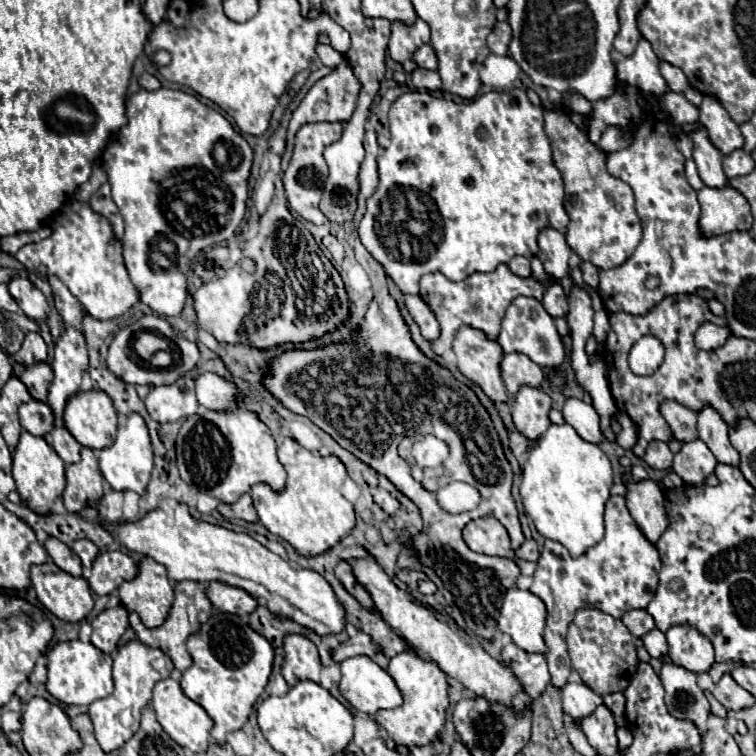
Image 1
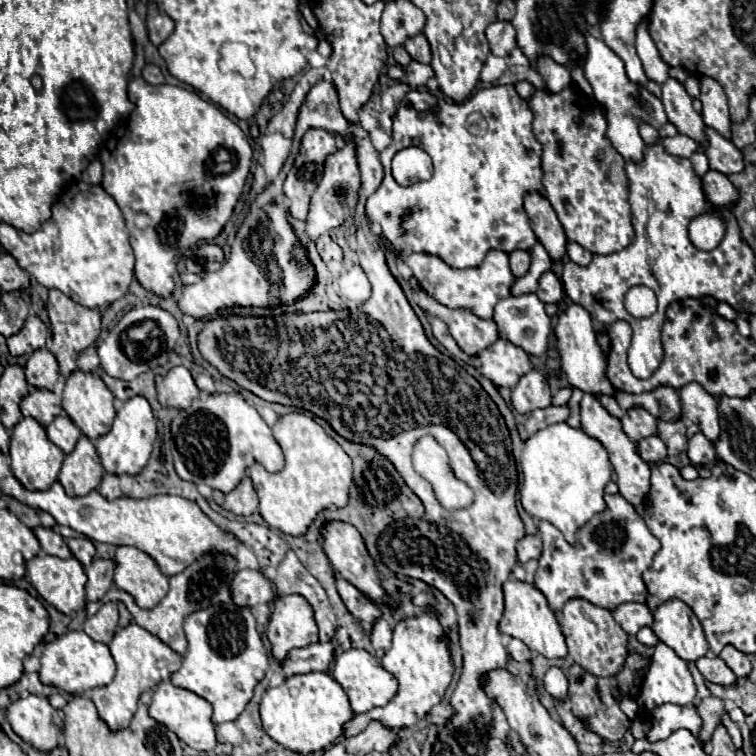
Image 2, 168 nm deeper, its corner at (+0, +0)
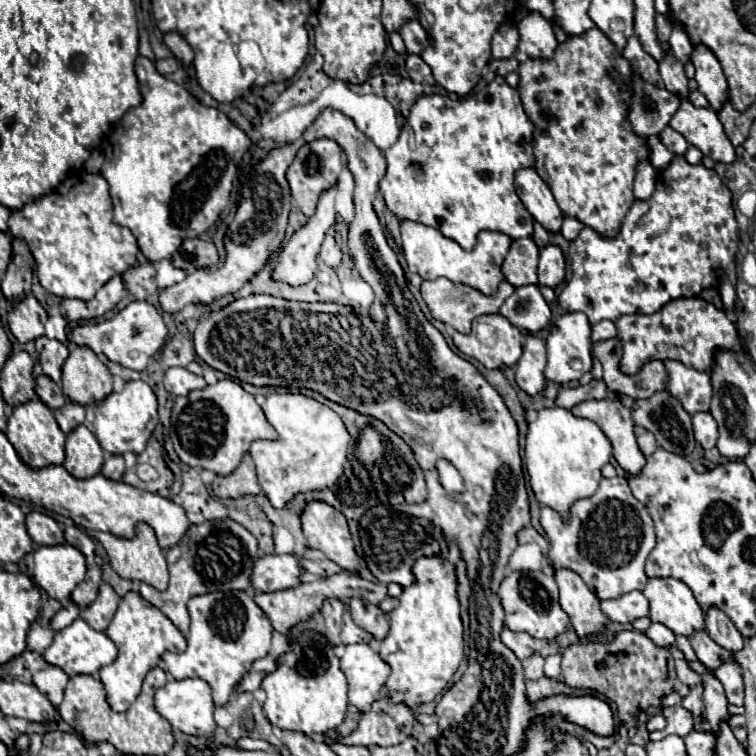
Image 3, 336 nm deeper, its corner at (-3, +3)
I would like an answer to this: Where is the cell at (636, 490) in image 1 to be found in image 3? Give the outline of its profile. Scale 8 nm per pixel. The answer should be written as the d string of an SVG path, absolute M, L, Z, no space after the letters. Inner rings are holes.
M585 400L571 408L575 416L593 420L613 444L613 456L627 474L637 474L645 466L645 456L637 446L633 434L633 420L629 408L621 400Z

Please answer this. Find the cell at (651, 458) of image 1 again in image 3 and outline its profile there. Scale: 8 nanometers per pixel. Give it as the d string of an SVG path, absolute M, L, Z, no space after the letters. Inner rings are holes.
M635 426L635 438L637 438L637 444L639 444L639 448L641 448L641 452L645 454L645 456L651 456L653 452L655 452L655 448L657 448L657 442L655 442L655 436L649 432L649 430L645 430L645 428L641 428L641 426Z

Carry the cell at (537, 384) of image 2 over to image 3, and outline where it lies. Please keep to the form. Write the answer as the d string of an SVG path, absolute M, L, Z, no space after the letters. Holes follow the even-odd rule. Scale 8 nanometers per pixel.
M525 334L523 354L517 364L515 380L521 390L525 390L529 396L541 392L547 384L547 378L543 374L547 364L547 350L543 340L539 340L535 334Z

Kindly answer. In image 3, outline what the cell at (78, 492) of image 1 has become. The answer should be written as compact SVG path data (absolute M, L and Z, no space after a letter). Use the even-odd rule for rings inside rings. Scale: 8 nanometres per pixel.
M79 424L67 434L63 466L69 474L75 478L91 478L101 472L103 462L105 452L99 446L95 434L85 424Z

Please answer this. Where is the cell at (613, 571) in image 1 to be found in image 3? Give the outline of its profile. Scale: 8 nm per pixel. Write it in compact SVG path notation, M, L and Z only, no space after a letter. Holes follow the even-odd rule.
M625 476L603 478L599 484L599 490L593 496L577 500L571 506L569 520L563 520L559 516L559 512L555 512L553 508L543 506L541 508L541 526L551 542L549 562L555 568L575 570L583 578L587 588L591 588L591 592L595 592L597 598L601 598L601 600L619 598L621 594L627 594L631 590L645 588L647 576L645 576L643 566L645 566L649 552L655 548L655 530L653 530L653 520L651 520L647 508L643 508L643 504L639 500L635 500Z

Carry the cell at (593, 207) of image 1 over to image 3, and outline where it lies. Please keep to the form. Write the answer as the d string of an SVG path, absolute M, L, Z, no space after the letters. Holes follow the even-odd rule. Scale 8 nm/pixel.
M591 28L591 32L583 32L583 36L567 36L567 40L557 46L555 56L551 60L531 60L531 58L521 60L519 68L517 68L517 76L519 76L517 92L521 96L523 110L525 110L527 118L531 120L531 124L535 128L533 130L533 150L535 150L535 170L537 170L537 174L541 176L541 170L543 170L543 180L551 188L551 192L553 192L553 196L555 196L563 214L575 216L585 226L591 226L595 232L599 232L603 236L615 236L623 218L625 218L625 214L629 212L631 204L635 202L635 198L633 198L633 178L635 178L635 172L637 172L637 164L647 160L649 154L651 154L647 138L635 136L635 132L631 128L631 122L627 120L627 92L631 92L631 90L627 90L625 86L631 84L631 80L635 80L635 76L639 76L633 70L633 64L619 52L619 48L615 48L615 44L611 44L611 40L607 40L607 36L603 36L603 32L599 32L599 28Z

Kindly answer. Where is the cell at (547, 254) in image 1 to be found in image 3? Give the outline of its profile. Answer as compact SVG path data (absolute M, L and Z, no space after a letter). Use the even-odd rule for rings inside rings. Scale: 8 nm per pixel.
M521 168L515 174L515 188L529 214L549 232L561 230L563 212L559 210L549 186L539 178L535 168Z

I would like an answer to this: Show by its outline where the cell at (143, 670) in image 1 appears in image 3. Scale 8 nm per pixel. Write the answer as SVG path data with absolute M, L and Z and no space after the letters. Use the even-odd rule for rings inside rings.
M127 592L121 598L119 608L105 632L117 644L119 654L109 666L103 666L99 670L99 678L105 684L111 708L117 712L125 712L135 702L137 694L141 692L145 674L161 662L163 652L183 652L187 646L185 636L179 632L179 628L175 628L175 624L159 608L141 598L137 592Z

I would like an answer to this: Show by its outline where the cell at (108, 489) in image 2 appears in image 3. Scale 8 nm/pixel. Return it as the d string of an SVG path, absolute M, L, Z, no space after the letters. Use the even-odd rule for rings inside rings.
M109 456L105 460L103 468L101 468L101 474L107 476L107 478L111 478L111 480L121 480L123 472L125 472L125 460L123 460L123 456Z

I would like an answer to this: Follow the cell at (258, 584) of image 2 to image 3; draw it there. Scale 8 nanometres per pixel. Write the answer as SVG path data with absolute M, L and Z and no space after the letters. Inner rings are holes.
M269 554L255 562L251 584L259 592L287 590L299 584L303 568L293 554Z

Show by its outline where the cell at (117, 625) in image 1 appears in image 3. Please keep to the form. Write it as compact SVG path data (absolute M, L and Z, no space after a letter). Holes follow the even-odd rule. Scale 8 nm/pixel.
M103 582L103 584L99 586L97 600L95 600L93 604L89 604L89 606L81 612L81 618L83 618L91 628L103 632L103 630L109 626L111 618L115 616L115 608L117 608L119 600L121 600L121 598L117 596L117 592L115 592L107 582Z

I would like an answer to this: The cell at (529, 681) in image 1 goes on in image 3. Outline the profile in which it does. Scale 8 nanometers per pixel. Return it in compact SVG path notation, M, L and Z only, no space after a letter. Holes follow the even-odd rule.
M505 626L503 632L501 632L501 642L503 642L507 648L511 648L519 660L523 660L523 658L527 658L527 656L531 656L531 654L535 652L535 650L533 650L535 640L533 640L529 634L525 634L525 632L513 632L513 630L509 630L507 626Z

